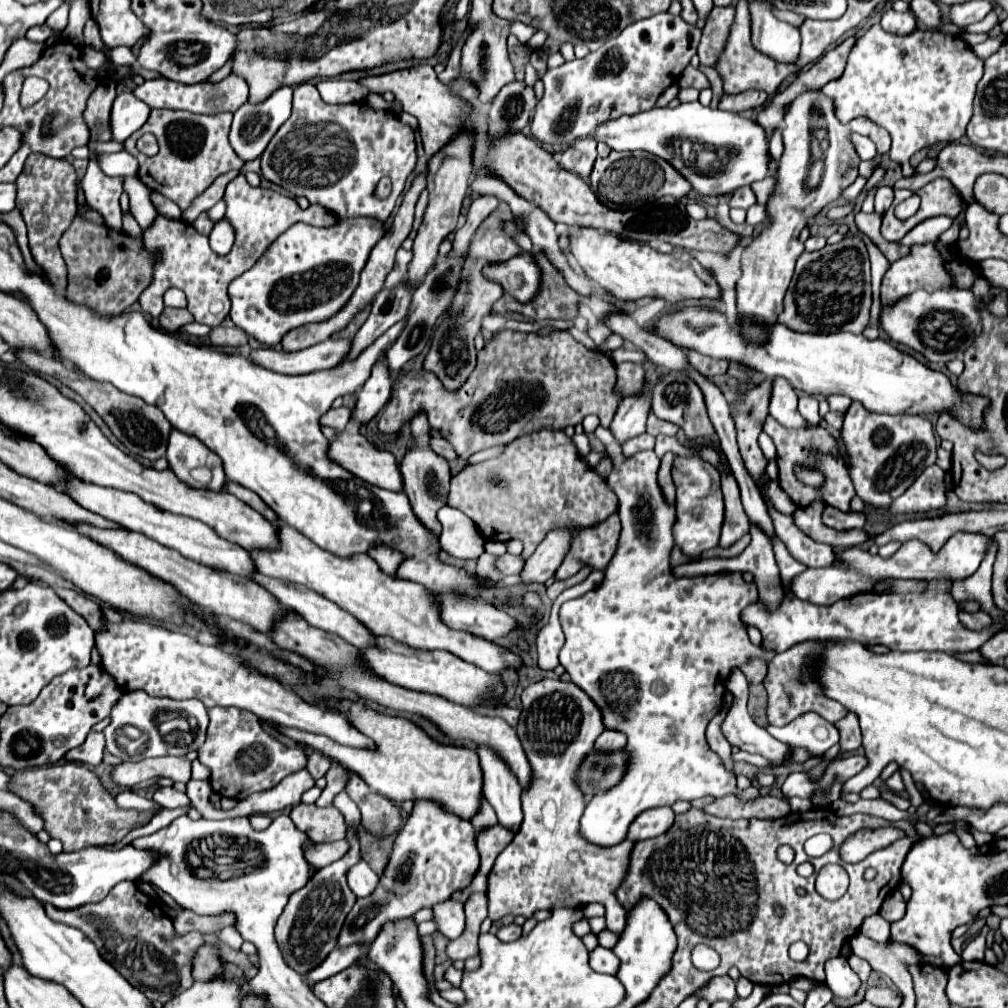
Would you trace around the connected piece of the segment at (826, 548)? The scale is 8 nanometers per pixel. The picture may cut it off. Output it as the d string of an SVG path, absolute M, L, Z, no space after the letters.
M764 473L764 477L758 481L758 489L762 489L762 499L768 507L768 513L772 517L774 523L774 533L776 537L780 537L780 541L788 547L788 551L792 553L792 557L800 563L804 563L806 567L818 567L818 565L830 565L830 561L834 561L834 551L830 545L826 543L818 543L814 539L810 539L806 533L802 533L792 515L782 515L774 509L774 505L770 503L770 499L764 493L764 485L766 481L770 481L768 473Z

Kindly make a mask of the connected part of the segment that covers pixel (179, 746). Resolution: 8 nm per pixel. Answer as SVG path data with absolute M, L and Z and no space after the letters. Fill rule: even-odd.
M124 691L122 701L118 701L118 707L112 709L110 717L112 723L104 729L106 751L118 757L122 763L142 761L148 757L162 757L162 755L184 757L186 753L198 749L208 727L208 713L200 701L190 701L190 699L174 701L168 697L150 697L148 693L142 691L138 693ZM130 727L140 731L136 741L132 741L134 749L130 749L130 745L126 747L124 741L120 741L120 735L124 735L124 731Z

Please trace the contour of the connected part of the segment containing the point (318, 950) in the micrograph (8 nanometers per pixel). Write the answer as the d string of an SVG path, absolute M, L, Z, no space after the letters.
M340 793L334 799L334 807L344 815L344 819L348 823L346 839L350 841L350 851L336 863L320 869L298 893L290 895L290 901L280 915L280 925L276 931L276 943L282 951L286 965L300 975L306 975L306 973L310 973L310 969L316 969L328 957L328 953L336 949L344 919L346 919L348 911L352 909L352 905L356 903L356 895L350 891L350 887L346 883L346 871L354 863L360 861L358 837L354 831L354 825L360 821L360 813L358 813L358 807L354 805L354 801L350 801L350 797L346 793Z

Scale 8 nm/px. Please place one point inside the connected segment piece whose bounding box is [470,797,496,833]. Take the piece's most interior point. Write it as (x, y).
(485, 816)

